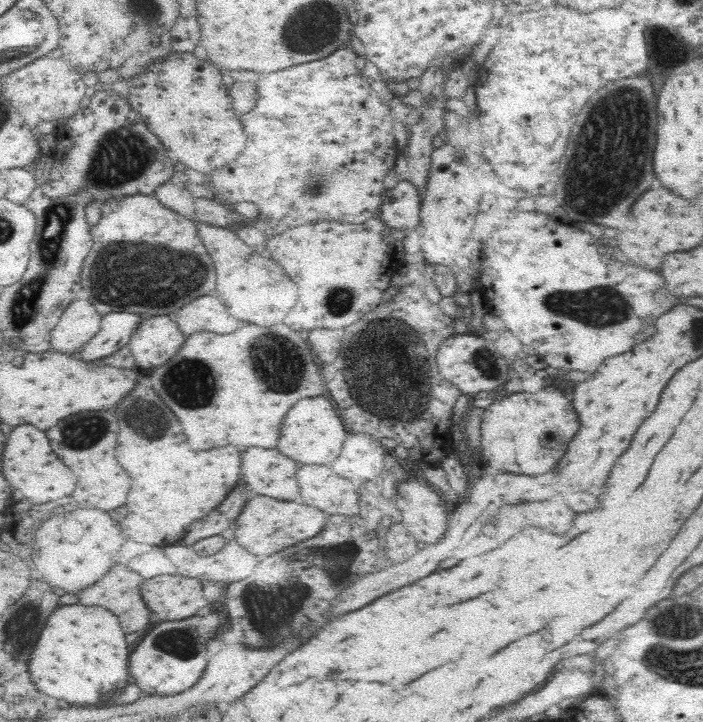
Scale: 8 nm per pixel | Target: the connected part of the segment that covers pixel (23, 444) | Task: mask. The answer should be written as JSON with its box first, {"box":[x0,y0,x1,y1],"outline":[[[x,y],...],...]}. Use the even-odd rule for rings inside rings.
{"box":[2,424,76,504],"outline":[[[30,424],[16,426],[10,436],[7,436],[2,452],[2,474],[10,482],[10,486],[18,488],[26,498],[32,500],[32,504],[44,504],[46,500],[50,502],[54,498],[64,498],[72,494],[76,486],[72,468],[64,466],[64,462],[54,454],[46,434]]]}

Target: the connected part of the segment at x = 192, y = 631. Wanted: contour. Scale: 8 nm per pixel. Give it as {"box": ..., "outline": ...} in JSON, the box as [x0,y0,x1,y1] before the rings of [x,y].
{"box":[130,614,224,696],"outline":[[[206,614],[206,616],[190,616],[180,622],[162,622],[158,624],[130,654],[130,693],[157,694],[172,696],[194,686],[208,662],[206,642],[215,638],[224,614]]]}

